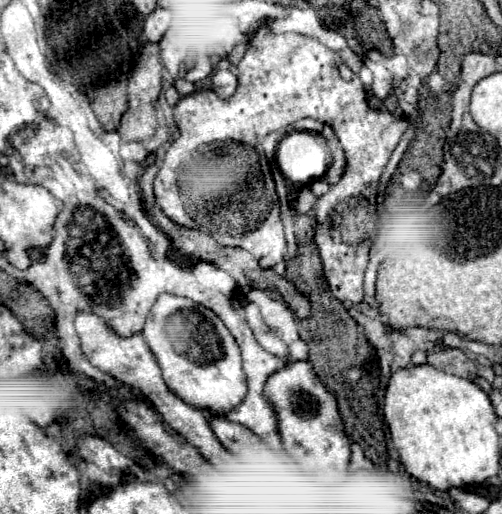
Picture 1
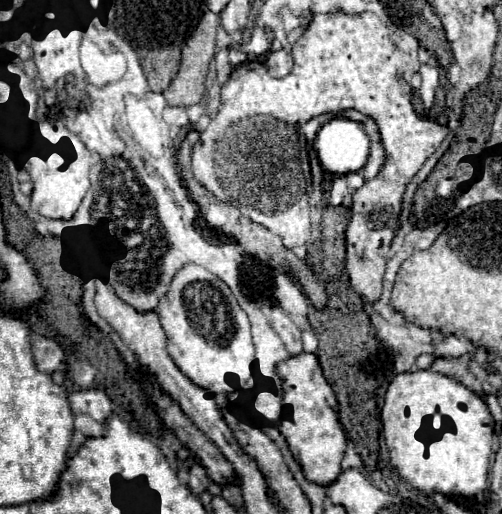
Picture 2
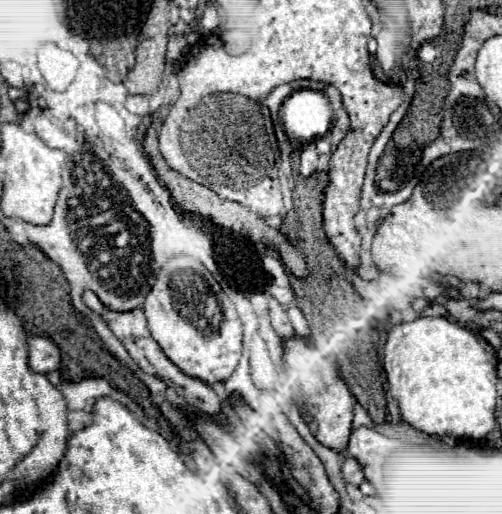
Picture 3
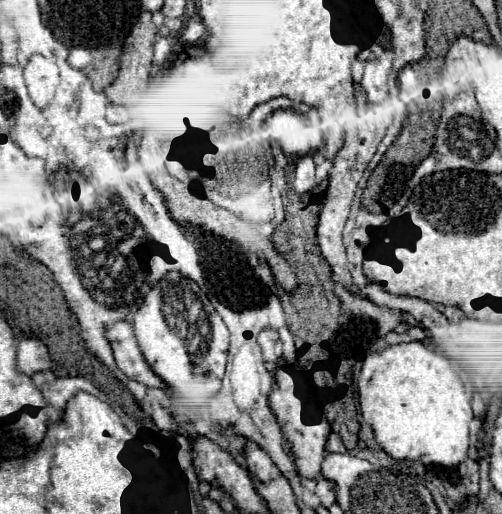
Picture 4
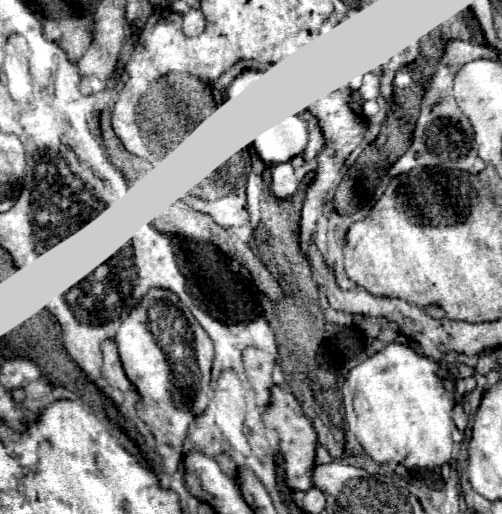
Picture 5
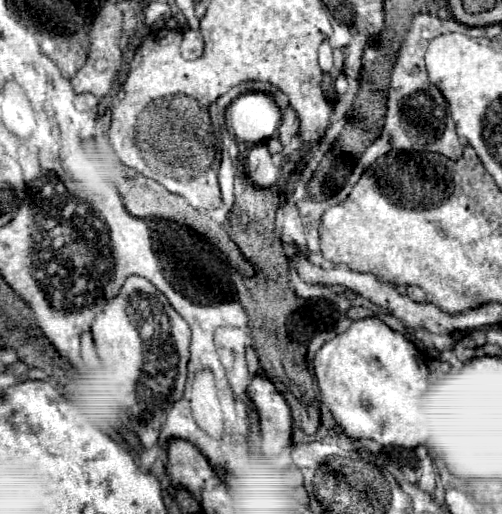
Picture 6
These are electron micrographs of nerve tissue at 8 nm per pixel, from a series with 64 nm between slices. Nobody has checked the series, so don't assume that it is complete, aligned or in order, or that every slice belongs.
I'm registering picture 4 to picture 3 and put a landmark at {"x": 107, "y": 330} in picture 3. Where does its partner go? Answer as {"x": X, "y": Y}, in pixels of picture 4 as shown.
{"x": 93, "y": 332}

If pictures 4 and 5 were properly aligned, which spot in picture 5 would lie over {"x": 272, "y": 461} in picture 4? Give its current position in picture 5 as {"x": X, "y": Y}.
{"x": 258, "y": 471}

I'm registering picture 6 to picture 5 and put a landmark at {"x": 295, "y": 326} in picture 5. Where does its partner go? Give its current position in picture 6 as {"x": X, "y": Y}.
{"x": 265, "y": 299}

